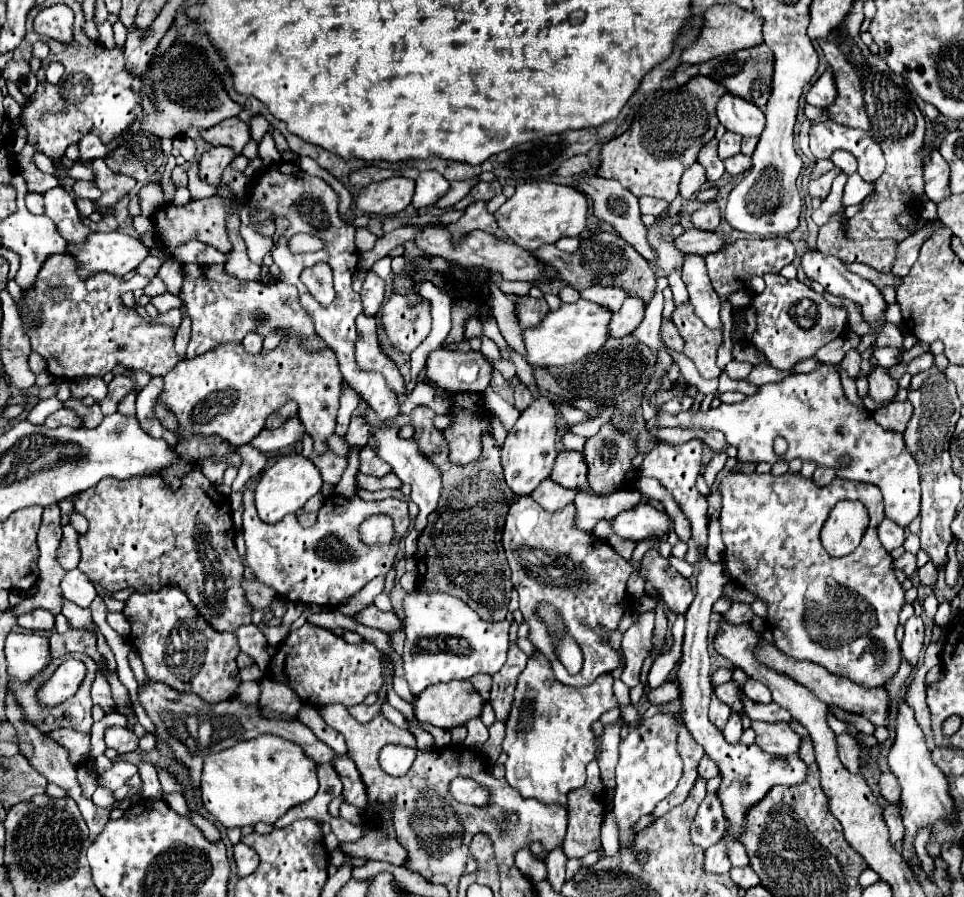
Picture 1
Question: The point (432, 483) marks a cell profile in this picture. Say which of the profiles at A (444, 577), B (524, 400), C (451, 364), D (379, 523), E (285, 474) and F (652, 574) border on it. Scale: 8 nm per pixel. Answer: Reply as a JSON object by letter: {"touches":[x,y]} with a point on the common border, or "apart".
{"A":{"touches":[440,477]},"B":"apart","C":"apart","D":"apart","E":"apart","F":"apart"}

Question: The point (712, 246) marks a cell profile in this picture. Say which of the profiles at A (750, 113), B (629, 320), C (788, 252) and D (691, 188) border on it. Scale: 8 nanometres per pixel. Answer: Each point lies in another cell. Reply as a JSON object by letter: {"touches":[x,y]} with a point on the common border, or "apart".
{"A":"apart","B":"apart","C":{"touches":[717,251]},"D":"apart"}

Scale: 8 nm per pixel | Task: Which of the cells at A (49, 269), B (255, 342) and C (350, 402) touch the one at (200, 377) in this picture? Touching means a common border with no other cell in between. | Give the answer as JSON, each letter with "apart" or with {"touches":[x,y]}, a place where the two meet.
{"A":{"touches":[174,366]},"B":{"touches":[247,351]},"C":{"touches":[337,410]}}

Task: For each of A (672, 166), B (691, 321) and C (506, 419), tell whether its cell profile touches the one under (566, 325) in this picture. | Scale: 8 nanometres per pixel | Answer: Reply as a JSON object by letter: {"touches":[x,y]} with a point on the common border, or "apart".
{"A":"apart","B":"apart","C":"apart"}

